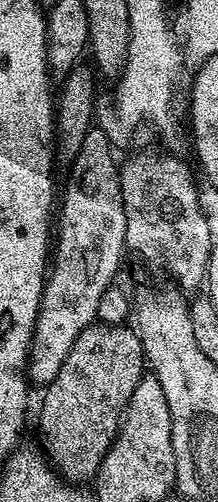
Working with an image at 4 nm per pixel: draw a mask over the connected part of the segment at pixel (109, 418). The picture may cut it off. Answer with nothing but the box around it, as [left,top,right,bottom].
[41,322,146,486]

